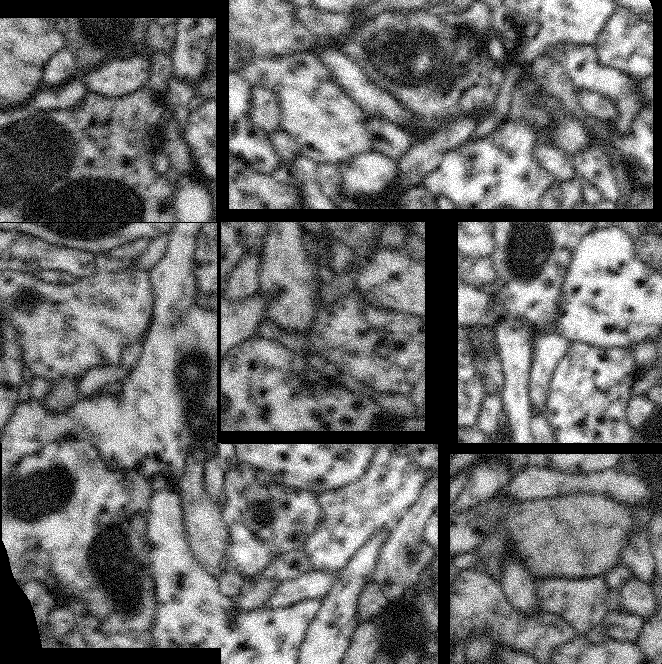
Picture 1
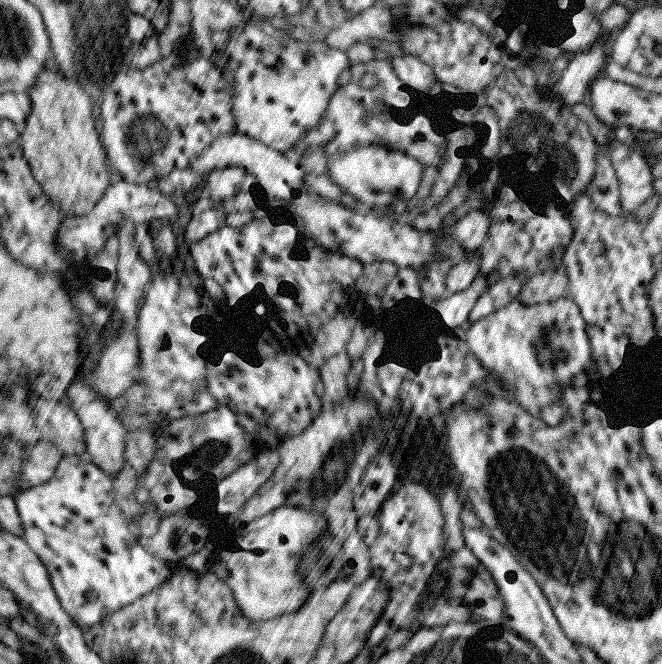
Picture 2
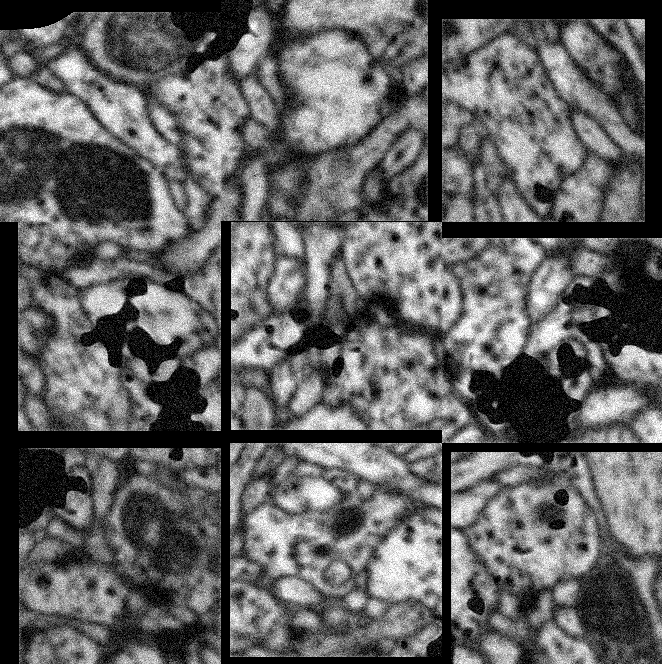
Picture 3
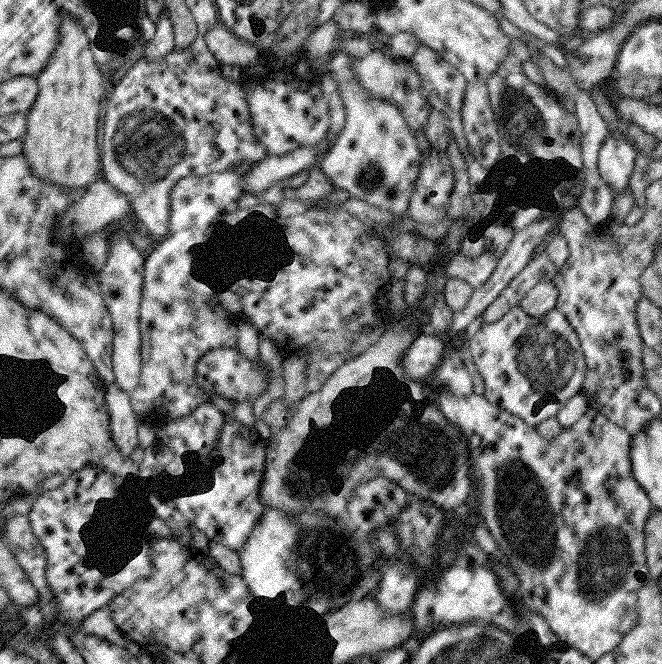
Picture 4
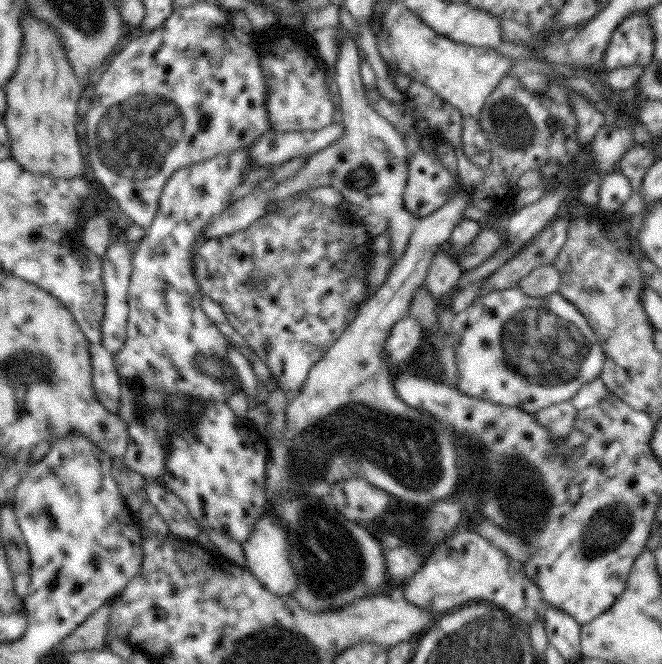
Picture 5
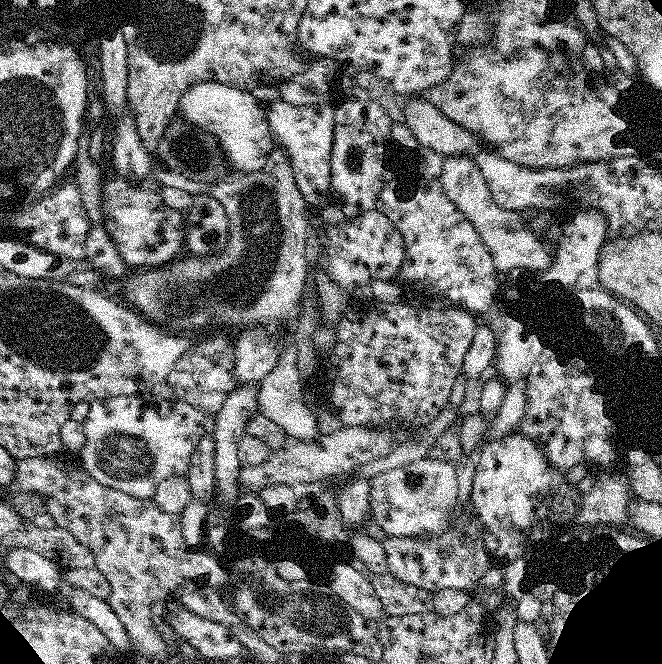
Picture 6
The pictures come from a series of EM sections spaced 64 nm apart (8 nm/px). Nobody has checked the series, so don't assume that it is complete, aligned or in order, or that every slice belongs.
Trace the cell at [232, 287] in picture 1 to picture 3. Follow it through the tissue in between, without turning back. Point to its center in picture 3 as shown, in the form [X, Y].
[288, 277]

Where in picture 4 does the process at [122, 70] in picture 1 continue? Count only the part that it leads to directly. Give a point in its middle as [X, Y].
[652, 452]

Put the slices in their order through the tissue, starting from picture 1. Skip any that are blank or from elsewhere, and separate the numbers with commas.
1, 3, 2, 6, 4, 5

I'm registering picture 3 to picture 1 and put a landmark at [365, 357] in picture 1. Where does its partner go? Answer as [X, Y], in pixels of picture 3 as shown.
[387, 359]

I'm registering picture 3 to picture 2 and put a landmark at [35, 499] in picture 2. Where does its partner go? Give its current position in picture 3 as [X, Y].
[578, 160]

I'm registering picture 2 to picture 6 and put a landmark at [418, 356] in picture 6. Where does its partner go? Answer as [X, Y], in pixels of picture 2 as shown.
[258, 265]

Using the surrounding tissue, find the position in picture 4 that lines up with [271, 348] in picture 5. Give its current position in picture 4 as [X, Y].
[293, 343]

